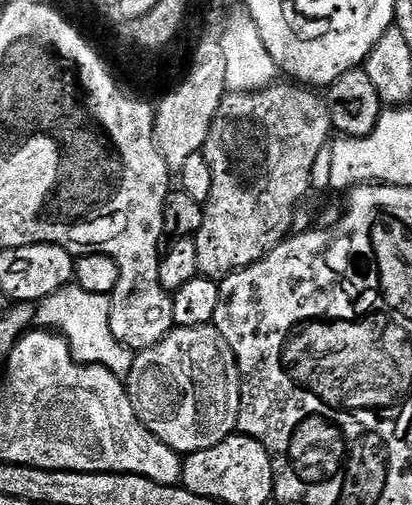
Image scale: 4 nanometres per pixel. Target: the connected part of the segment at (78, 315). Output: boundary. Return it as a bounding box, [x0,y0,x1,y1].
[37,286,134,377]

